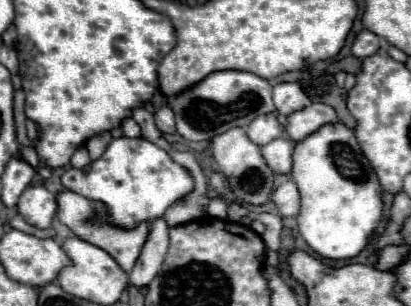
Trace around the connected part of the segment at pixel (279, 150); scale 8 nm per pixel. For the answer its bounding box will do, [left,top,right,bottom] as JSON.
[262,138,294,174]

